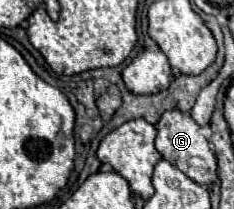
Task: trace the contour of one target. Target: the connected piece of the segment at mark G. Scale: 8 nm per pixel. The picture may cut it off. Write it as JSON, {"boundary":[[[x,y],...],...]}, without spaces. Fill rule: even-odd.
{"boundary":[[[168,110],[162,114],[160,122],[156,124],[158,136],[156,136],[156,150],[162,154],[162,158],[170,164],[174,164],[178,170],[182,170],[190,180],[198,182],[200,186],[210,186],[218,182],[218,164],[216,156],[210,148],[210,142],[202,134],[200,126],[180,110]]]}

